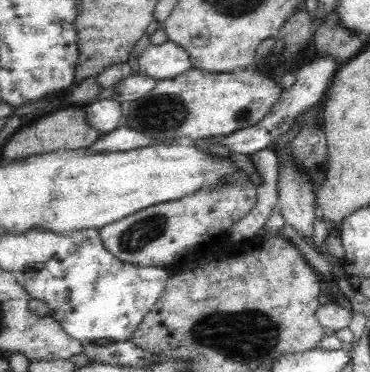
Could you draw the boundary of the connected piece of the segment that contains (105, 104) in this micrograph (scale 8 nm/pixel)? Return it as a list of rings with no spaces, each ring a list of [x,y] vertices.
[[[113,98],[85,104],[83,109],[86,112],[86,121],[103,134],[119,128],[119,122],[125,115],[125,105]]]

